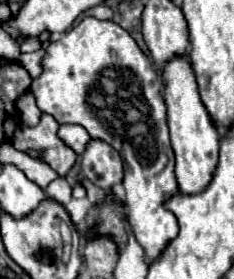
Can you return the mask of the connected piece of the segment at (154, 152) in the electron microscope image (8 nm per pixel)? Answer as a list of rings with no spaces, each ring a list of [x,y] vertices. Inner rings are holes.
[[[85,17],[45,49],[41,67],[41,75],[31,83],[37,107],[61,125],[83,125],[91,137],[103,139],[119,151],[127,163],[129,169],[123,177],[127,221],[145,251],[145,261],[153,263],[165,243],[177,237],[177,219],[163,207],[165,199],[177,191],[177,179],[165,121],[167,107],[161,95],[163,83],[153,63],[123,27]]]

